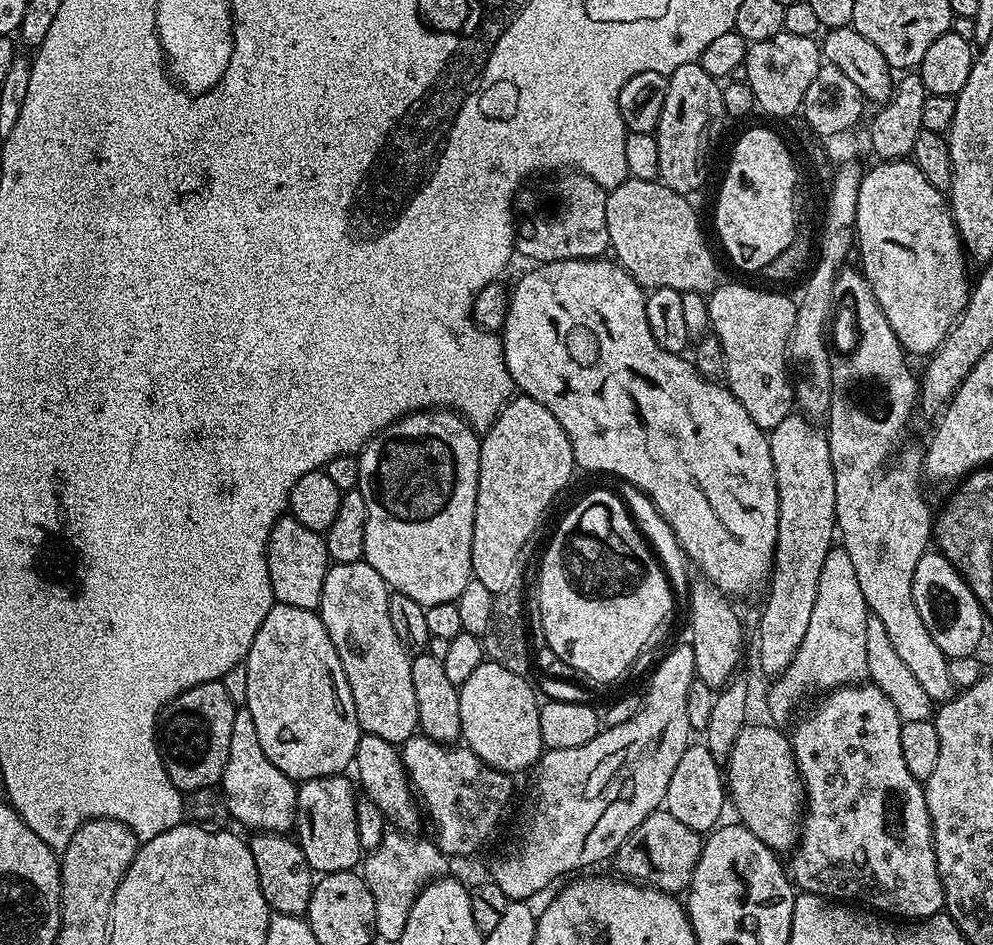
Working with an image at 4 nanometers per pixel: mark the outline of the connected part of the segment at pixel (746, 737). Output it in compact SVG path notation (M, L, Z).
M771 723L744 725L742 734L730 750L726 765L726 792L730 804L736 807L739 823L777 854L788 854L798 843L798 829L802 823L804 779L796 764L792 741Z

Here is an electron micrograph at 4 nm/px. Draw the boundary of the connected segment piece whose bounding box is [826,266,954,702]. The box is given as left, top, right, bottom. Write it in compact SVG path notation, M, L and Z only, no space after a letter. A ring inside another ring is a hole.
M845 266L841 268L840 273L836 275L834 290L832 291L833 301L849 300L852 303L852 312L856 315L856 349L849 354L848 360L852 363L852 369L847 372L846 369L837 367L832 374L832 405L826 417L826 435L830 450L830 462L833 464L834 474L834 502L836 503L836 528L838 529L839 539L842 541L842 547L845 552L850 554L851 563L854 565L855 575L858 577L859 589L862 590L862 598L866 598L868 610L871 615L876 616L886 626L886 632L890 636L891 645L894 646L895 653L902 658L903 665L915 675L919 685L926 690L933 702L943 702L952 699L954 695L954 685L950 678L948 669L949 657L944 655L942 650L938 650L938 642L930 638L930 630L926 630L926 622L922 622L922 614L918 614L918 606L914 606L914 570L918 570L918 562L924 557L925 552L929 551L930 541L934 536L934 512L928 509L928 504L924 501L924 496L920 493L920 476L922 477L922 452L919 448L908 448L892 464L892 455L896 452L896 447L900 444L900 439L904 436L904 431L908 428L908 423L912 420L912 411L915 413L918 408L918 376L908 369L906 353L904 347L898 342L898 334L894 334L894 329L890 327L890 321L886 319L886 314L882 314L882 306L878 306L878 298L874 298L874 290L870 282L865 278L863 271L859 267ZM848 380L852 384L869 384L872 388L880 391L880 401L877 404L871 404L868 396L864 392L852 392L848 396Z

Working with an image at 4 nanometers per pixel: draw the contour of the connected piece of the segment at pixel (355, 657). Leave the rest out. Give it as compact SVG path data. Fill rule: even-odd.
M364 560L332 564L322 582L318 615L326 626L326 634L330 634L330 642L334 642L334 650L338 650L342 670L350 682L350 694L354 694L354 710L358 714L361 733L369 732L400 746L405 740L417 735L420 723L418 701L414 698L414 682L410 678L412 656L409 649L398 642L398 634L394 634L394 625L390 622L389 595L390 589L382 574L378 574L378 570L374 570L374 566Z

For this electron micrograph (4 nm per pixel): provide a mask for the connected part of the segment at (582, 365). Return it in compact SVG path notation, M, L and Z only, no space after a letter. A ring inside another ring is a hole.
M597 258L595 260L555 260L549 264L541 263L539 266L532 266L532 269L517 282L511 285L510 295L508 298L508 313L504 319L504 327L502 329L502 339L504 342L504 361L508 367L508 373L512 376L512 383L523 395L534 398L534 402L542 402L542 406L546 406L546 410L550 410L550 414L554 414L554 418L558 418L558 423L562 425L562 430L566 430L566 438L570 438L570 446L574 450L574 458L576 459L576 468L582 470L585 468L588 472L609 472L612 476L617 476L617 481L625 484L633 484L638 490L642 490L654 502L654 506L662 514L662 518L672 527L674 534L680 540L680 545L684 547L684 553L687 559L697 564L701 568L703 579L708 580L715 588L727 594L729 597L748 596L751 592L756 592L765 587L766 581L769 579L772 562L775 560L775 546L778 538L779 526L779 498L778 486L776 485L774 462L771 461L771 448L768 445L769 433L765 429L759 428L754 422L754 418L750 418L750 414L746 414L746 410L742 407L742 402L738 402L738 398L734 398L734 394L723 383L707 380L704 375L698 371L695 363L691 359L683 360L685 357L678 352L671 352L665 348L660 348L658 342L654 338L654 334L650 334L650 322L646 322L646 292L641 288L636 280L627 270L621 268L619 263L612 258Z

